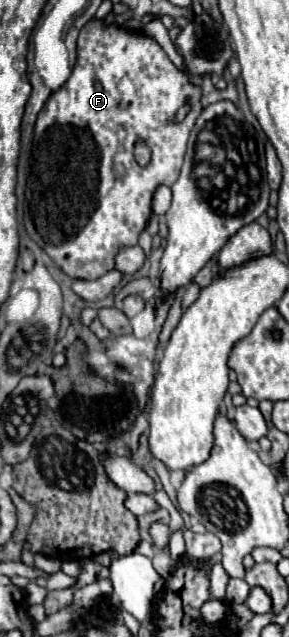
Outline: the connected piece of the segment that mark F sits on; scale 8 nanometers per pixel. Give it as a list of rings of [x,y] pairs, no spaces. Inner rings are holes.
[[[91,19],[91,23],[87,23],[87,27],[83,27],[83,31],[79,33],[77,39],[77,63],[73,67],[71,77],[65,81],[65,85],[51,93],[51,97],[47,99],[45,107],[41,109],[37,123],[35,123],[35,137],[33,137],[33,151],[25,149],[19,161],[19,167],[25,169],[25,179],[27,179],[27,189],[25,189],[25,225],[29,229],[29,235],[33,235],[33,241],[37,241],[37,245],[63,269],[63,273],[67,273],[73,279],[97,279],[101,275],[105,275],[107,271],[111,271],[113,259],[119,253],[119,249],[135,245],[139,233],[145,229],[149,217],[151,217],[151,201],[153,201],[153,193],[159,185],[173,185],[175,179],[179,177],[179,169],[183,165],[183,157],[185,157],[185,145],[187,145],[187,137],[191,133],[191,127],[195,125],[195,119],[201,113],[201,89],[195,87],[189,77],[179,71],[169,57],[165,55],[165,51],[157,45],[157,41],[145,37],[141,31],[127,31],[121,27],[105,27],[103,21]],[[189,105],[189,113],[181,123],[171,123],[171,119],[175,117],[175,113],[179,111],[179,107]],[[137,139],[143,139],[149,149],[151,149],[151,161],[147,167],[139,167],[139,163],[133,157],[133,145]]]

